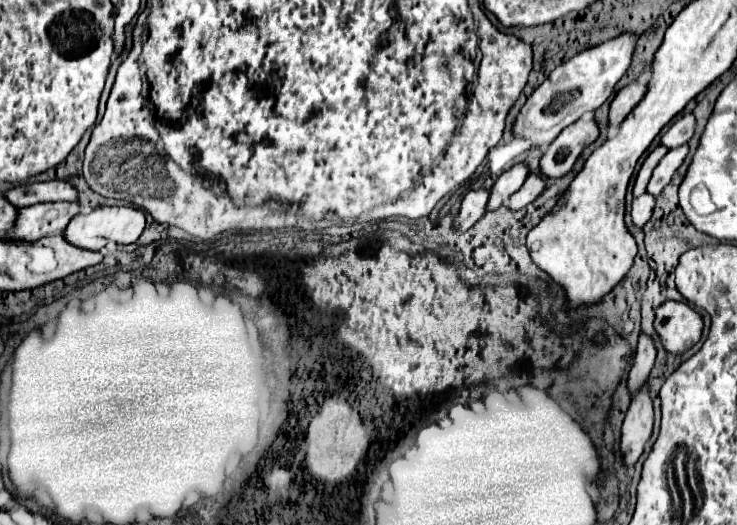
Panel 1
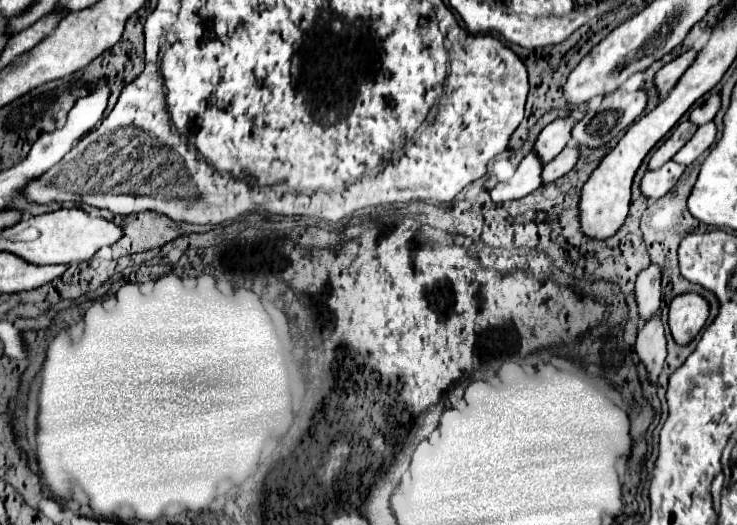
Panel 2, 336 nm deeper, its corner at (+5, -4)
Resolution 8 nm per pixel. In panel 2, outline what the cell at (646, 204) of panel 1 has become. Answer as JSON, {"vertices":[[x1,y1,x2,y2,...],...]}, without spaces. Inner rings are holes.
{"vertices":[[667,162,663,168,653,170,653,172,645,172,643,180,641,180,641,194,647,200,657,200,661,196,665,196,679,180,679,176,683,174,683,166,675,164,675,162]]}

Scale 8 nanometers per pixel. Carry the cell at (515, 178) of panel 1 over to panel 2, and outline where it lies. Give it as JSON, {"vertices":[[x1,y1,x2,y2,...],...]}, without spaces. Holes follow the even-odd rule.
{"vertices":[[559,118,541,130,541,134,533,146,533,152,537,152,537,156,541,156,543,164,553,160,565,148,565,144,571,138,571,128,573,128,571,118]]}

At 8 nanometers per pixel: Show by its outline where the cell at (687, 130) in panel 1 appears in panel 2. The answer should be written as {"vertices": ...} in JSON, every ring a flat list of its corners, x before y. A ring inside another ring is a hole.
{"vertices":[[713,94,705,104,693,108,693,112,689,114,689,120,691,120,693,124,697,124,697,126,703,126,703,124,711,122,713,116,717,114,717,110,719,110,719,104,721,104,721,102,719,102,719,94]]}

